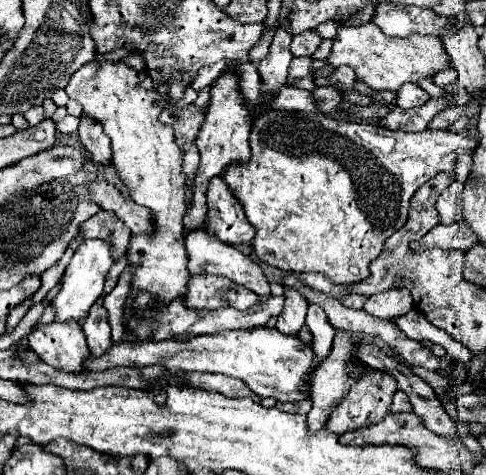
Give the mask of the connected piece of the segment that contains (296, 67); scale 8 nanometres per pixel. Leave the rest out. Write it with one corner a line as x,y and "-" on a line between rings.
294,58
290,62
290,78
288,82
296,82
296,78
304,78
312,74
312,58

